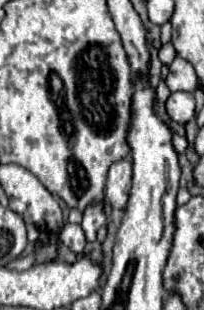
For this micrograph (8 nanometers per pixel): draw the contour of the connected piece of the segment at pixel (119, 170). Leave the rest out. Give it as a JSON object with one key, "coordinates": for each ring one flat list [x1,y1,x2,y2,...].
{"coordinates":[[119,160,111,166,105,186,105,198,109,200,111,208,123,210,127,206,129,188,131,188,131,162]]}

